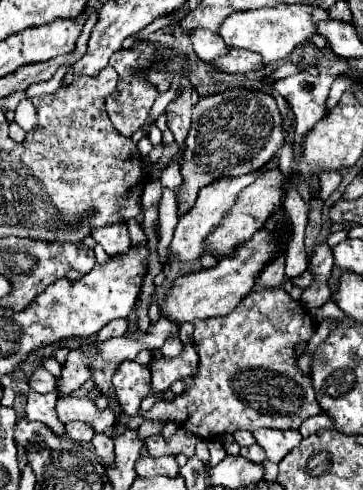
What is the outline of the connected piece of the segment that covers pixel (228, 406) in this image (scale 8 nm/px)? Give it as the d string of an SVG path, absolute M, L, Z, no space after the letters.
M257 288L255 292L247 294L231 314L215 316L209 320L193 320L193 324L193 348L199 354L197 376L183 380L185 390L175 396L173 402L155 402L151 410L141 414L143 420L175 422L197 438L213 440L223 434L233 434L241 428L249 432L255 432L257 428L299 428L305 418L323 412L315 400L311 378L305 378L301 374L293 358L293 346L301 340L309 340L315 328L307 310L285 290Z

